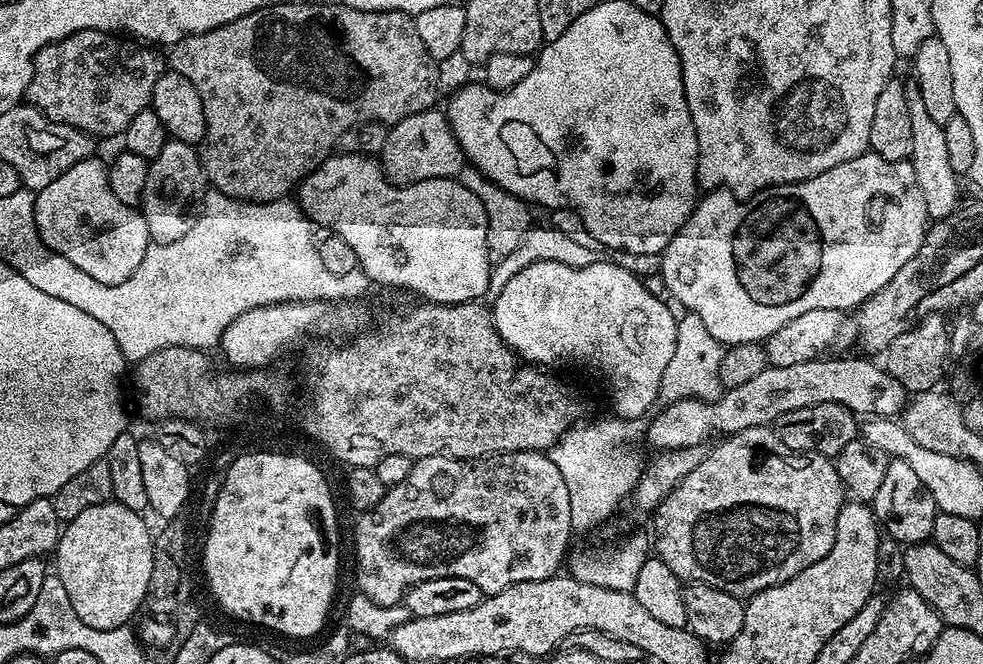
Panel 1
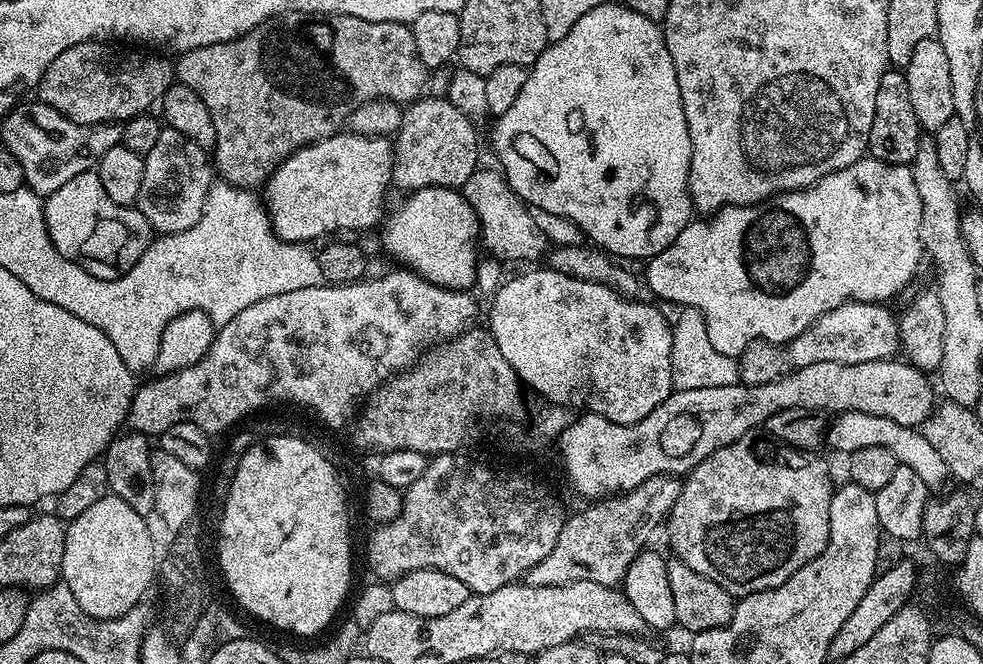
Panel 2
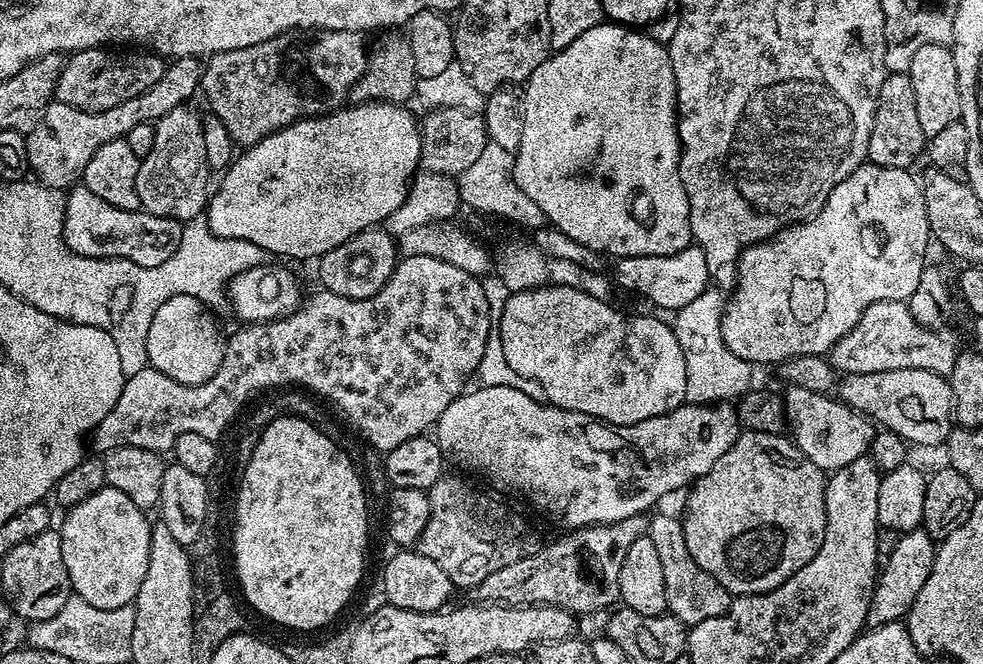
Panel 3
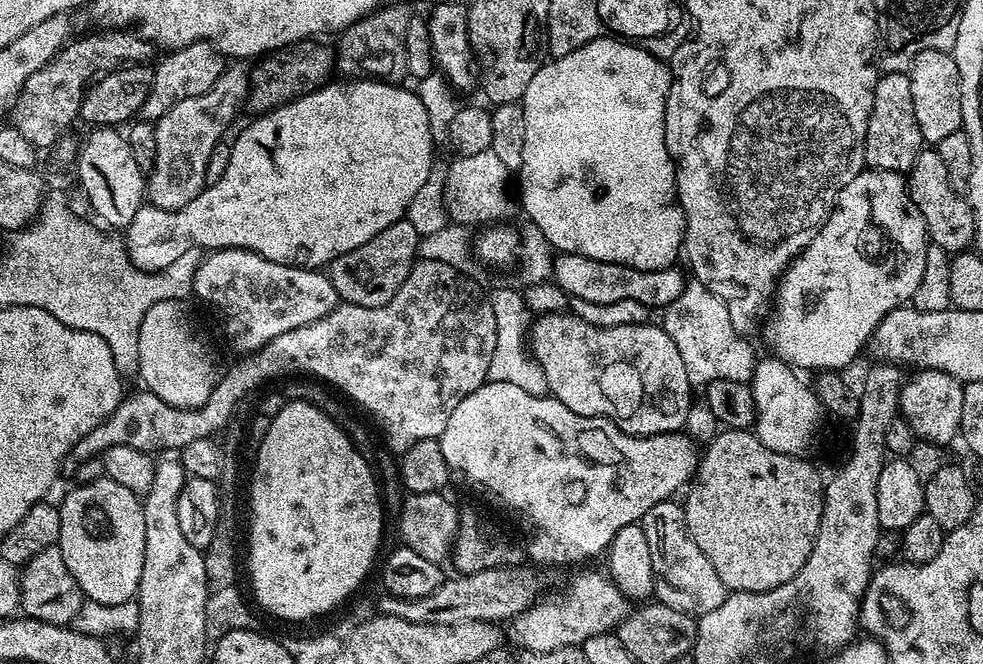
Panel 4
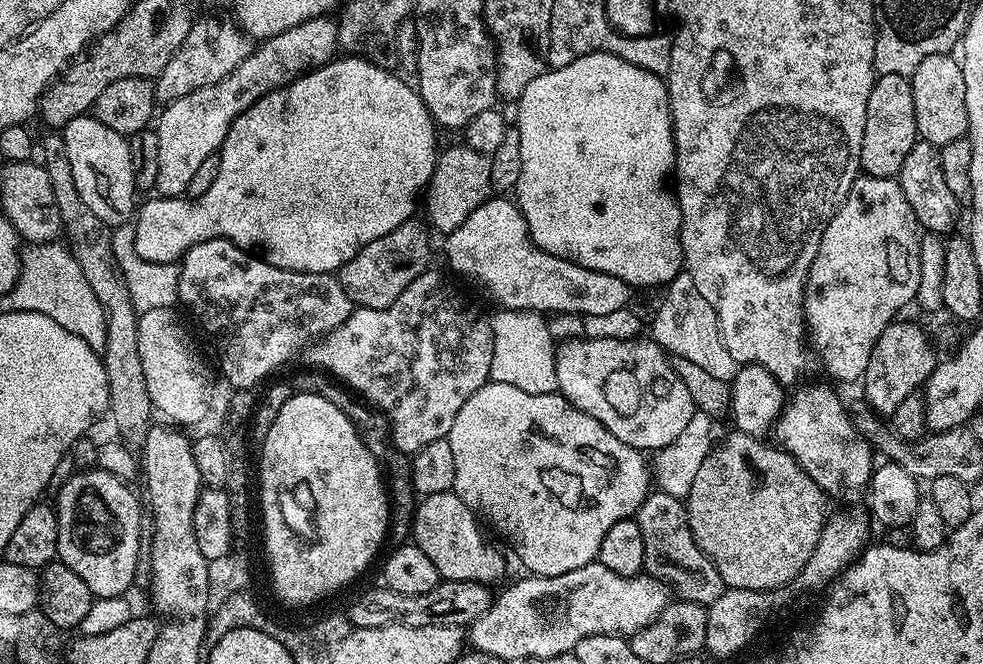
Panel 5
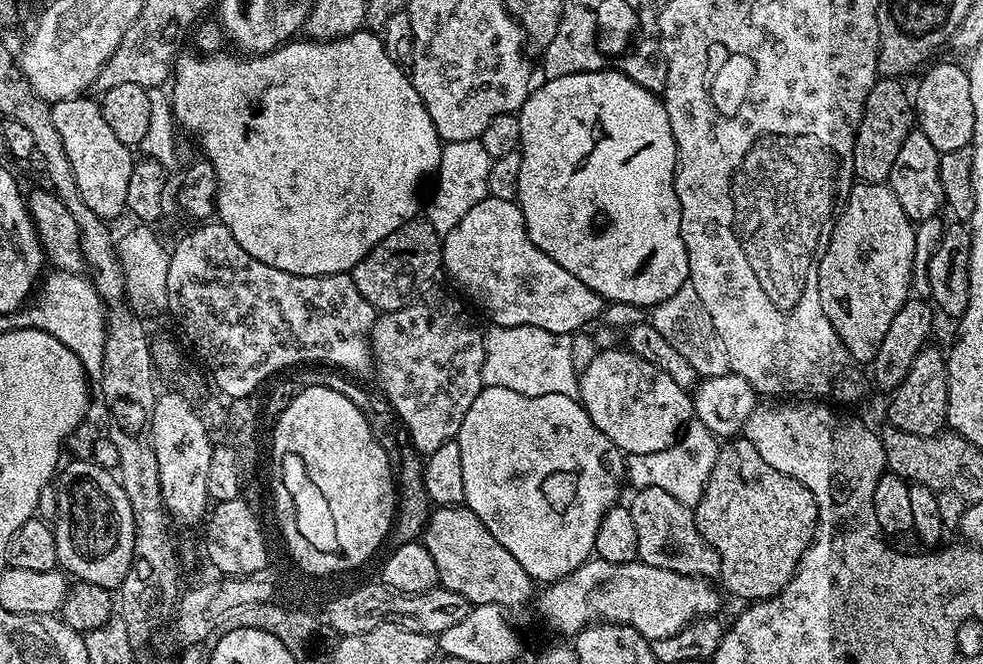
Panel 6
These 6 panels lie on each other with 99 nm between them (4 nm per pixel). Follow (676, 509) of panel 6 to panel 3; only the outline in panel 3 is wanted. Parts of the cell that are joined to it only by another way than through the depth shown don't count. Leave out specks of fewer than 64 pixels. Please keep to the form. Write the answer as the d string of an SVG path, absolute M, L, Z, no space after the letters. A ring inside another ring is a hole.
M652 516L648 521L647 533L650 542L654 542L655 548L658 549L658 559L662 566L662 575L666 581L666 606L668 612L674 618L678 618L685 624L691 626L698 622L706 622L706 618L718 618L730 610L734 599L733 593L718 582L690 554L686 546L684 537L684 525L679 519L672 516Z

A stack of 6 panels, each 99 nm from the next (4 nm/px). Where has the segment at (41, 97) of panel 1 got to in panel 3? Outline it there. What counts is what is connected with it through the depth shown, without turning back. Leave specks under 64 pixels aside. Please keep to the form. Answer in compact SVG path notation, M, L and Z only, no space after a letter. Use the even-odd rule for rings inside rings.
M108 46L83 48L65 59L64 69L56 83L55 99L83 112L110 110L110 106L122 106L126 98L138 98L138 94L152 88L154 82L162 78L165 67L165 57L147 50L113 50Z

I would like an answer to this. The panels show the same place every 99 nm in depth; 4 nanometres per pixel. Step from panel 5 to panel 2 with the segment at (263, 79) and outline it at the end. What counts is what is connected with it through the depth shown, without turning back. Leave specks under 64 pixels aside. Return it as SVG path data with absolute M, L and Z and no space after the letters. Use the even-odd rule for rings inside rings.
M164 126L158 134L158 142L144 157L142 190L138 190L135 207L140 209L153 233L190 230L190 226L202 218L206 194L213 183L214 164L209 153L190 142L190 138L178 134L178 130Z

